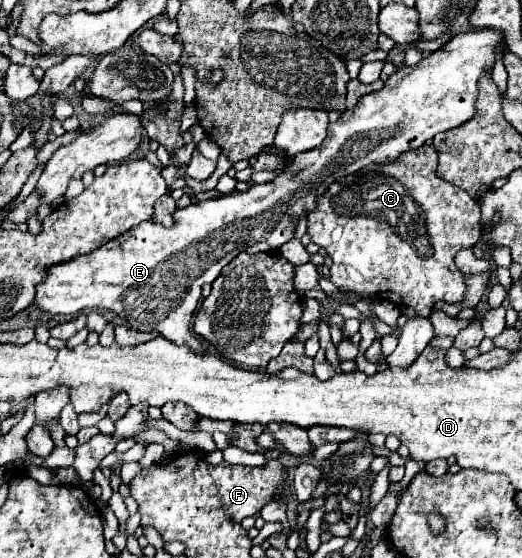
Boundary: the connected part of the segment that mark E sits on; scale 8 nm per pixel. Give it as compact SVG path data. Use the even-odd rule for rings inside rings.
M472 27L464 33L458 33L430 57L424 57L418 65L396 69L386 81L384 89L360 97L354 109L348 109L336 123L328 125L328 135L322 147L310 149L310 153L300 153L298 157L294 157L294 161L286 159L284 167L276 169L280 173L272 181L252 185L248 191L232 191L216 199L176 209L176 213L172 215L174 217L172 227L164 227L158 221L146 221L134 227L130 233L124 233L114 241L108 241L106 245L84 257L76 257L68 263L50 267L46 281L40 283L36 289L38 291L36 305L48 313L58 315L76 315L88 307L108 309L124 317L134 329L156 331L176 345L188 345L196 353L202 353L204 347L190 331L192 313L198 305L202 285L212 283L220 275L220 271L242 251L248 253L278 251L284 243L288 243L294 237L300 217L316 209L316 197L320 193L326 193L328 185L344 179L346 175L354 175L362 169L368 169L370 165L394 163L408 149L418 149L434 135L466 123L474 115L478 79L486 69L492 69L494 65L496 45L504 47L504 35L498 29Z

